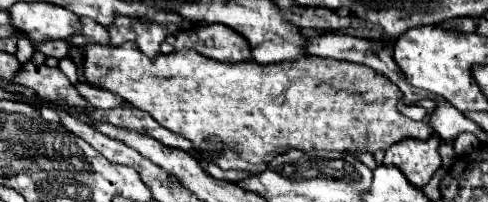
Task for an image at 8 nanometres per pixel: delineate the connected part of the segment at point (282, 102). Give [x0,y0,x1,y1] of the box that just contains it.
[81,42,433,174]

